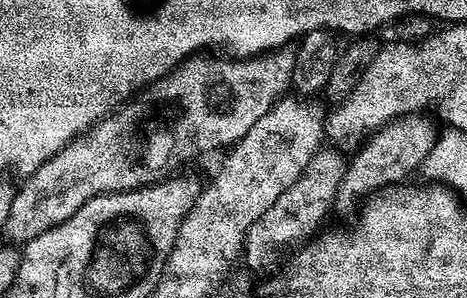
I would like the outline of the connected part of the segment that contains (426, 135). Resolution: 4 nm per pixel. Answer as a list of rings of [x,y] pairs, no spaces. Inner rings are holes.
[[[409,116],[388,122],[373,131],[347,163],[346,172],[337,190],[335,209],[342,212],[353,210],[375,191],[385,186],[403,183],[414,170],[419,171],[436,143],[438,130],[422,116]],[[401,181],[401,182],[400,182]]]

